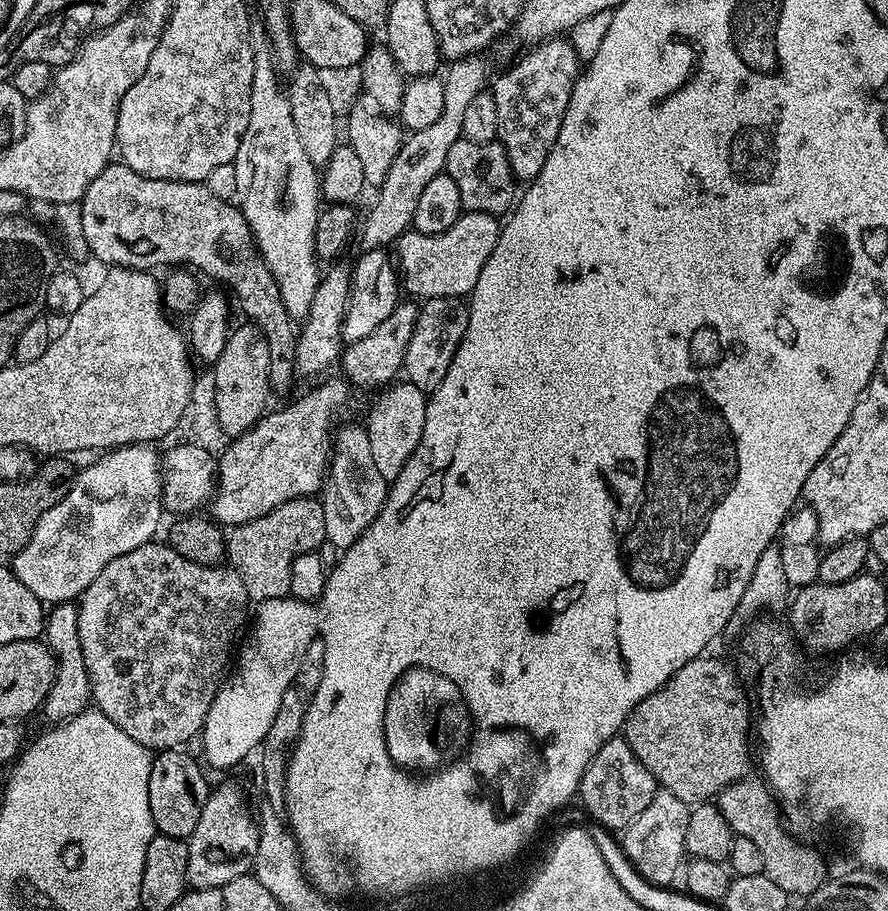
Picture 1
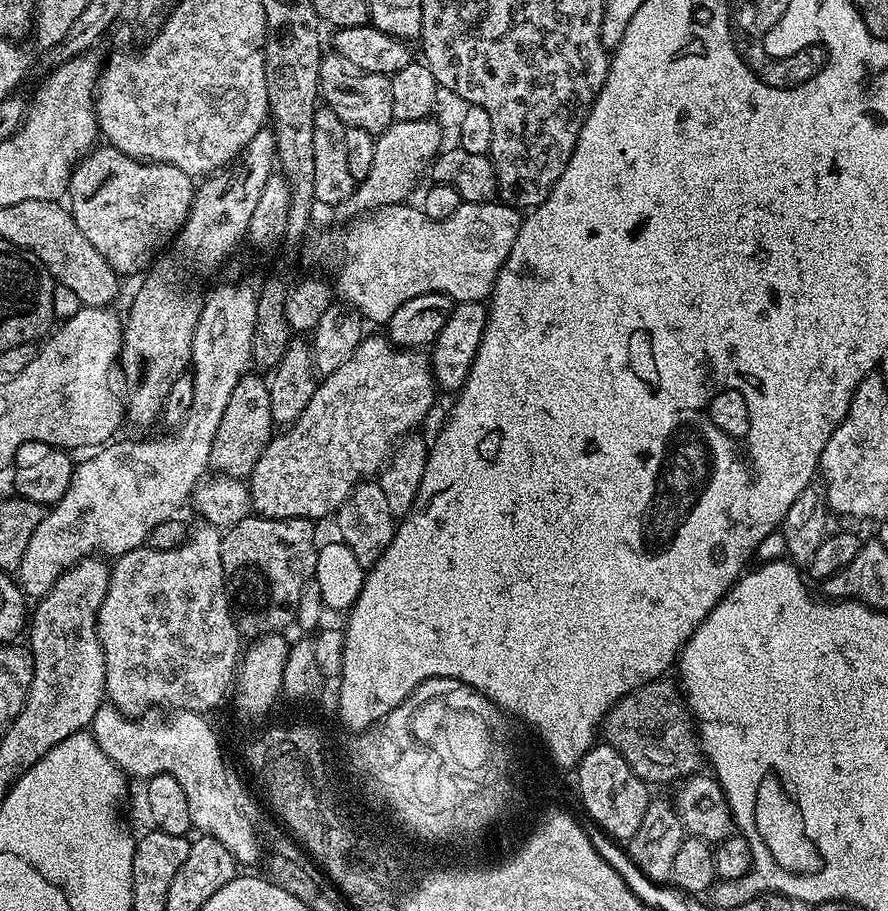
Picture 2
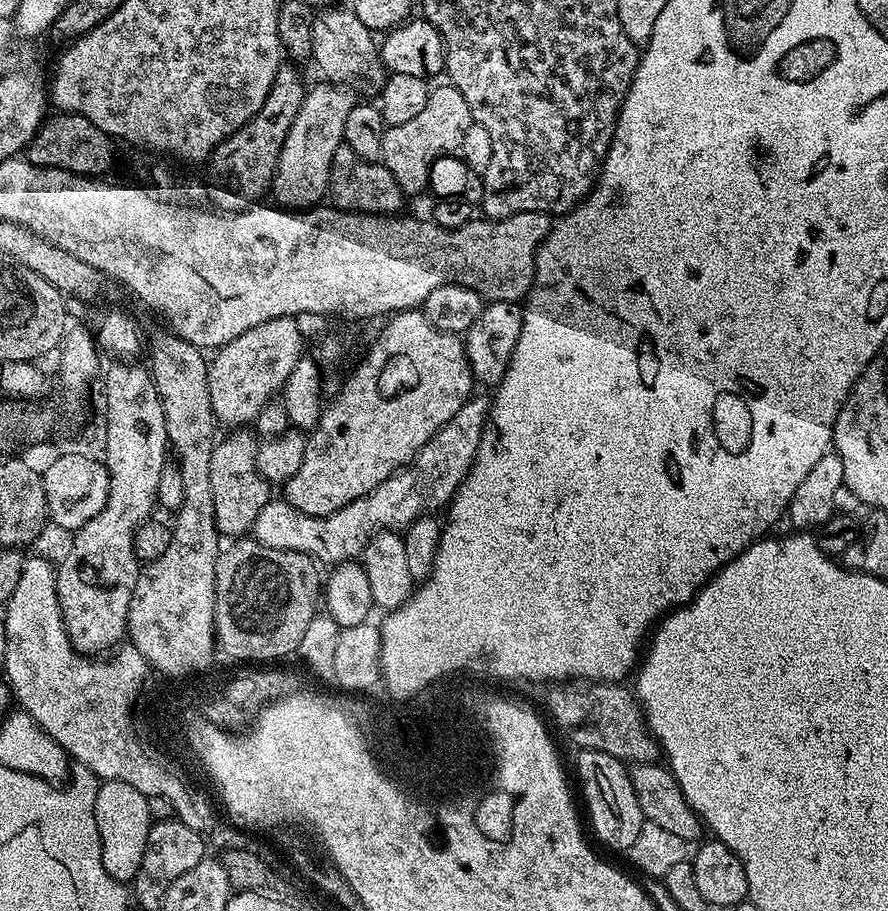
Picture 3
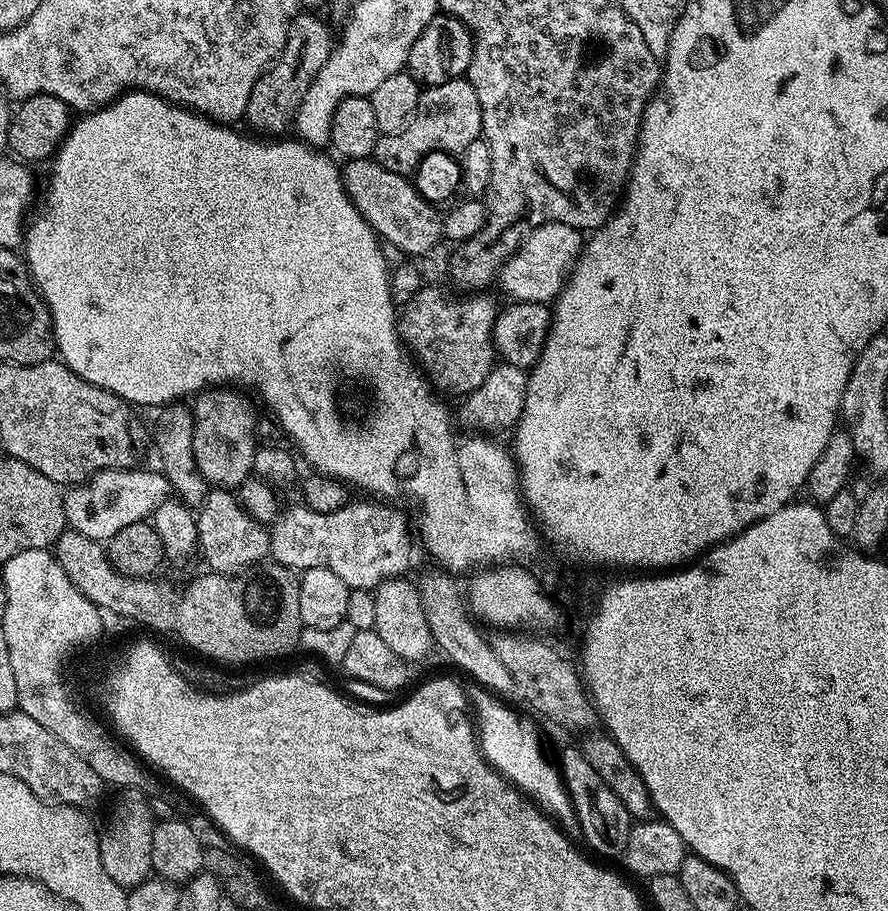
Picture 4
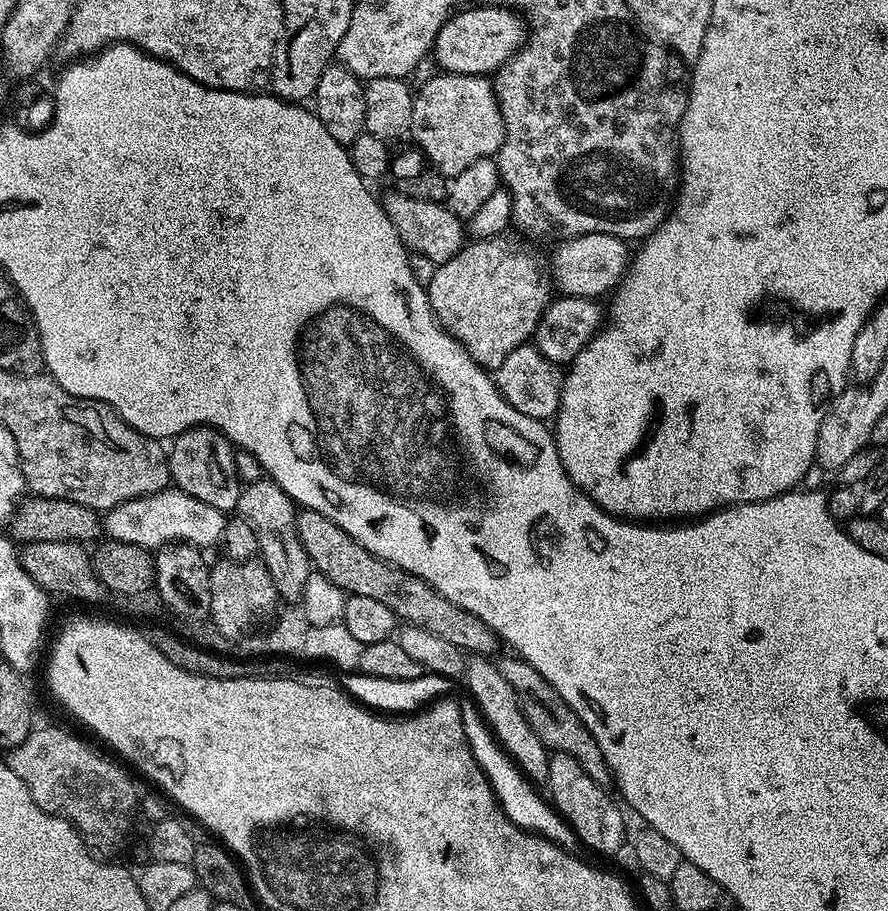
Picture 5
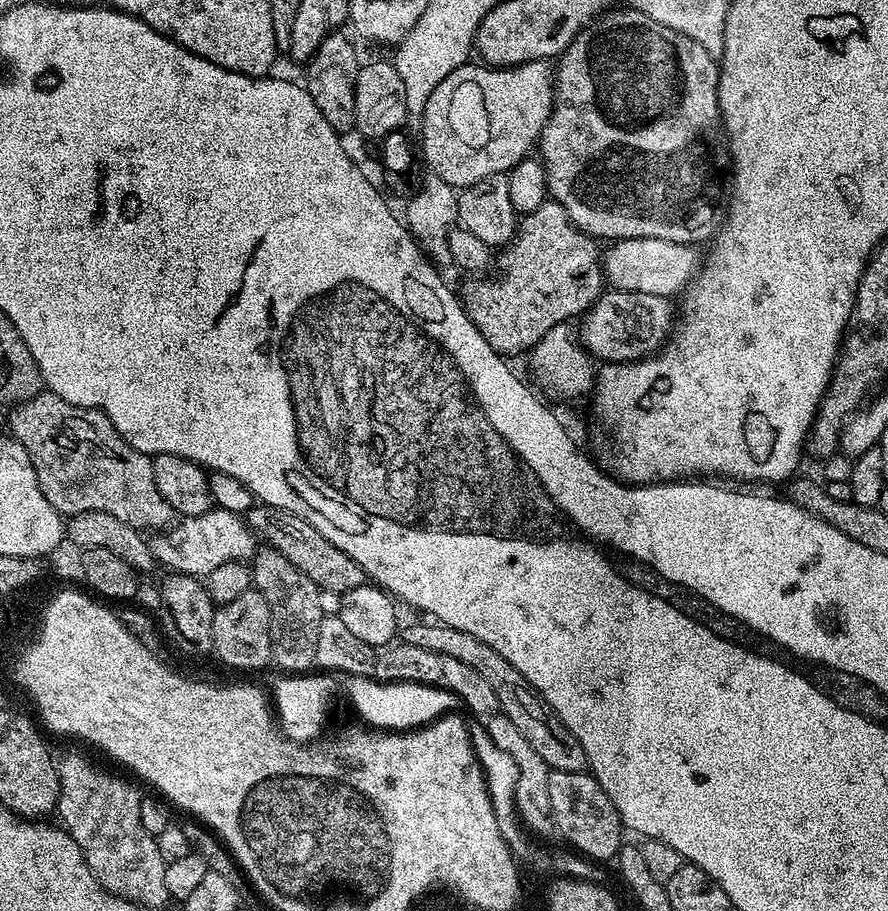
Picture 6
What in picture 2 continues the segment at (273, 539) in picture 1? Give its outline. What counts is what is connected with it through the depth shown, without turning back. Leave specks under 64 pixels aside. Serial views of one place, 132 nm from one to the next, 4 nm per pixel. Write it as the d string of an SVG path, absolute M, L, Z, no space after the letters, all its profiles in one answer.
M250 515L220 537L224 583L228 585L232 614L241 637L283 633L296 624L302 590L312 582L318 549L317 525L306 518L267 520Z

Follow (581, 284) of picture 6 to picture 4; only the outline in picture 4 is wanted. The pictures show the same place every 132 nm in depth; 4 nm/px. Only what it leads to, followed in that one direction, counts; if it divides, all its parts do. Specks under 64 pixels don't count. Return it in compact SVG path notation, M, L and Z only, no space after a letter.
M420 287L410 298L408 304L403 305L402 315L399 317L400 338L414 353L415 359L422 365L431 383L437 389L449 388L452 392L467 394L478 390L482 382L486 382L486 374L496 367L498 353L496 343L492 340L492 333L496 329L498 307L488 294L460 294L443 292L440 288Z

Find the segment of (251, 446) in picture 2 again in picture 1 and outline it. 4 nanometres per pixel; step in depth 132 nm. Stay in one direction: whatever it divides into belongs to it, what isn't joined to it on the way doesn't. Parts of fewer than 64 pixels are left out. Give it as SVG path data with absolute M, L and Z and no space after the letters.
M243 322L231 329L226 342L226 350L222 350L222 358L214 365L214 371L217 378L216 390L216 414L220 422L221 433L228 438L235 438L243 435L258 423L266 415L268 404L268 392L272 388L270 382L270 346L266 346L266 338L255 323Z

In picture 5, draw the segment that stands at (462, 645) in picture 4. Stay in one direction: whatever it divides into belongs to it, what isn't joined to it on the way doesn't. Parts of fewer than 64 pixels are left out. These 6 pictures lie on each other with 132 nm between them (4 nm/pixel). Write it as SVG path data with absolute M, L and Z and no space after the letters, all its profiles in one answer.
M479 654L469 655L462 682L468 687L467 695L476 704L477 710L483 716L483 721L488 725L489 731L500 747L507 752L509 759L530 779L532 784L547 785L549 749L545 748L543 742L538 738L538 734L534 734L530 722L526 722L526 714L522 714L522 706L518 702L510 682L506 678L502 678L499 663Z

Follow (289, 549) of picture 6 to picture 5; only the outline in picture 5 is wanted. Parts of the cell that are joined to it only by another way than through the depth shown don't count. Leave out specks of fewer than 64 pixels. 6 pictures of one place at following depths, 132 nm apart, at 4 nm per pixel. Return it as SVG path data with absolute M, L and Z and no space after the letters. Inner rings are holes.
M305 508L297 511L296 529L300 535L302 546L308 559L312 561L315 571L321 572L326 578L339 586L348 596L362 595L374 598L388 606L394 616L414 628L425 628L430 634L438 634L438 638L446 638L446 642L454 642L465 654L479 654L491 657L492 651L502 644L496 633L472 612L467 612L450 598L446 598L432 584L428 584L420 576L410 574L366 550L342 526L330 522L326 514L318 514ZM404 619L404 620L403 620Z

